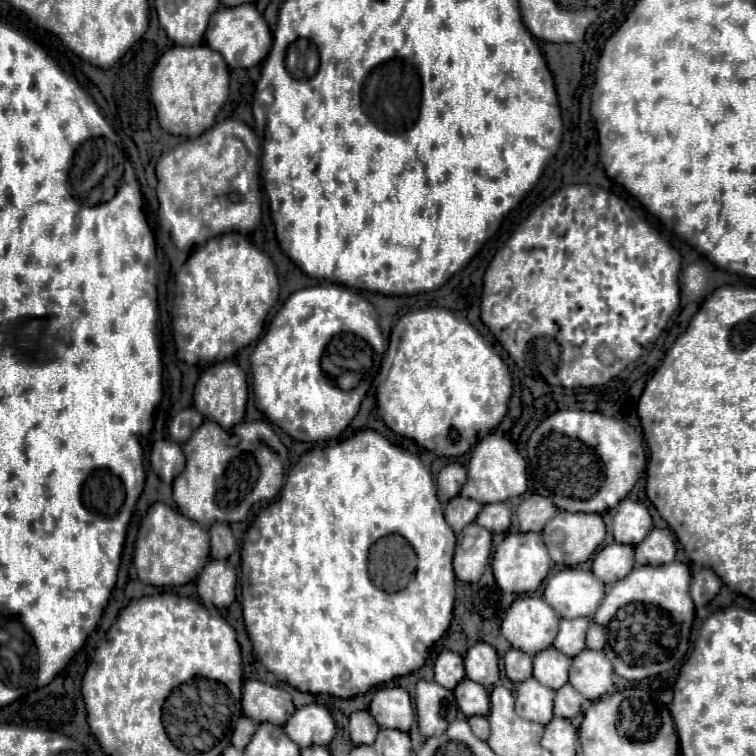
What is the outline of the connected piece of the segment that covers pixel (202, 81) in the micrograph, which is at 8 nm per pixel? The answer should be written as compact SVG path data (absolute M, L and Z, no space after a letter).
M208 45L170 47L152 71L150 97L164 131L182 137L198 137L214 125L216 113L228 99L228 65Z

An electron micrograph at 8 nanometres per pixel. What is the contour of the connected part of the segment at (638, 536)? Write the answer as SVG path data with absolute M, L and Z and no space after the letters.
M624 499L616 509L612 529L614 529L616 543L638 545L652 529L650 511L640 501Z

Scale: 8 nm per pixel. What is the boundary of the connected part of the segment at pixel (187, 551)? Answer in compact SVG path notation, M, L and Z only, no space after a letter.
M154 503L148 511L138 531L134 549L134 567L142 583L162 587L162 585L186 585L198 577L210 555L208 533L188 517L182 517L176 509L166 503Z

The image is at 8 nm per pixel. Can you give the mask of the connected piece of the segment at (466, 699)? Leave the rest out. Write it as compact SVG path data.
M464 679L458 683L458 687L454 689L456 701L458 701L458 709L464 717L472 717L472 715L488 715L490 711L490 697L488 691L478 685L476 681Z

